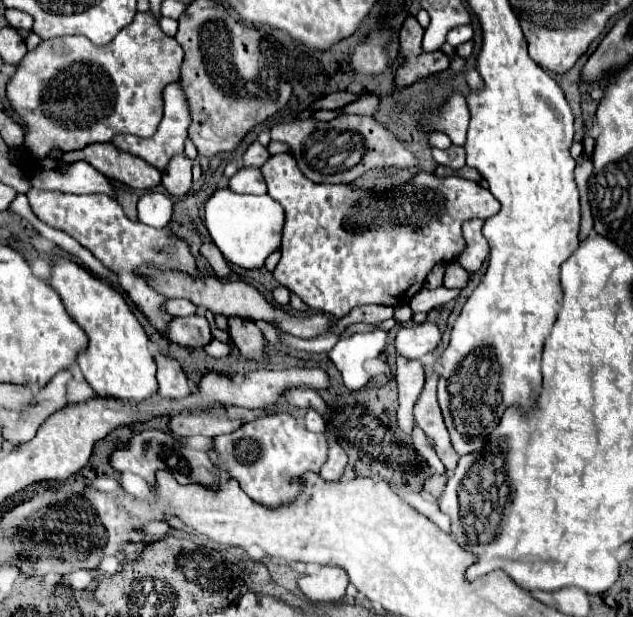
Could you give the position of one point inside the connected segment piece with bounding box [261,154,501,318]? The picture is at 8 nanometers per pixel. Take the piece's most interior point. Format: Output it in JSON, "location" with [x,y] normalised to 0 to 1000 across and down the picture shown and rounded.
{"location":[542,399]}

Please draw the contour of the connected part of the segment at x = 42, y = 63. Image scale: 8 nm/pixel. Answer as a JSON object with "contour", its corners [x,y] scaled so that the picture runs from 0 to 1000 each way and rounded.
{"contour":[[[216,19],[210,39],[194,45],[185,62],[166,75],[150,75],[134,58],[68,65],[27,104],[27,113],[11,136],[11,162],[21,182],[36,194],[36,240],[52,259],[65,259],[77,243],[131,243],[153,230],[175,230],[185,217],[213,217],[226,224],[242,220],[258,185],[254,149],[264,136],[280,133],[286,100],[289,78],[276,62],[258,55],[251,32],[239,19]]]}

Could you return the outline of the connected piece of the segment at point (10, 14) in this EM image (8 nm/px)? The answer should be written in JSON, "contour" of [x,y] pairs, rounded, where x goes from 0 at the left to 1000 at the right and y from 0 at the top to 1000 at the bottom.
{"contour":[[[14,13],[14,16],[8,19],[8,26],[11,26],[11,32],[14,32],[14,39],[17,39],[21,45],[27,45],[27,49],[33,49],[33,52],[46,52],[46,49],[49,49],[52,29],[49,29],[46,23]]]}

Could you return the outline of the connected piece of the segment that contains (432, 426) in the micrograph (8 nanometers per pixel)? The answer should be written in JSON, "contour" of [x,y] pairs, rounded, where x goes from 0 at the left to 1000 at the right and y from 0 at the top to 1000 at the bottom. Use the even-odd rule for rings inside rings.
{"contour":[[[675,596],[675,619],[656,655],[652,674],[656,674],[656,690],[662,690],[671,700],[671,707],[681,713],[703,759],[719,762],[725,736],[712,726],[709,700],[703,694],[697,665],[690,655],[690,596]]]}

